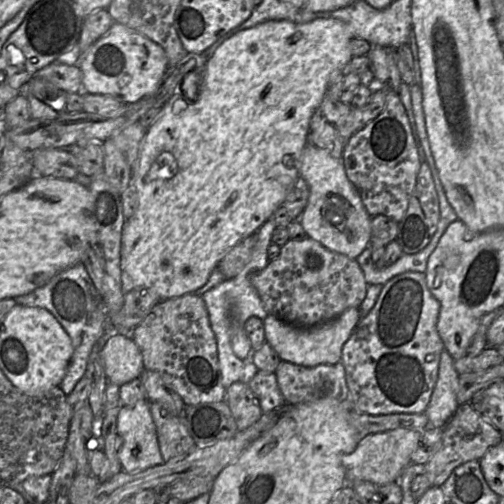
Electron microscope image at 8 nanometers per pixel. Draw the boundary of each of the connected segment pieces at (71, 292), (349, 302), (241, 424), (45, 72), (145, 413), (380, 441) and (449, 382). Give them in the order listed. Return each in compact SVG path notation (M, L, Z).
M79 262L52 277L45 285L34 291L14 298L19 305L35 306L47 309L66 330L71 338L73 354L67 373L60 383L60 388L68 396L77 382L85 375L88 359L96 342L107 330L108 316L87 270Z
M307 236L303 240L290 239L281 247L276 259L251 275L250 282L257 290L268 314L297 327L311 327L339 316L348 308L359 308L368 289L364 273L356 259L333 252Z
M246 380L234 382L226 389L226 402L235 418L238 431L254 424L263 413Z
M57 61L35 73L36 77L51 83L64 92L82 92L82 70L79 65L61 64Z
M148 399L140 400L134 405L121 406L117 416L117 434L120 437L118 457L123 471L136 473L164 463Z
M395 429L363 437L355 450L343 457L346 482L369 481L376 486L397 481L404 469L412 463L412 455L419 445L423 431Z
M447 350L440 356L439 371L430 402L425 410L430 427L445 427L456 412L459 374Z

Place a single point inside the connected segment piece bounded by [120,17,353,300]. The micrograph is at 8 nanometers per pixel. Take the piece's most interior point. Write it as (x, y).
(220, 159)

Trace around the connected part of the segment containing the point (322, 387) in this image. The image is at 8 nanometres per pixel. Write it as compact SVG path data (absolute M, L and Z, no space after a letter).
M281 360L275 374L282 395L291 405L327 396L349 399L345 368L340 362L305 367Z

